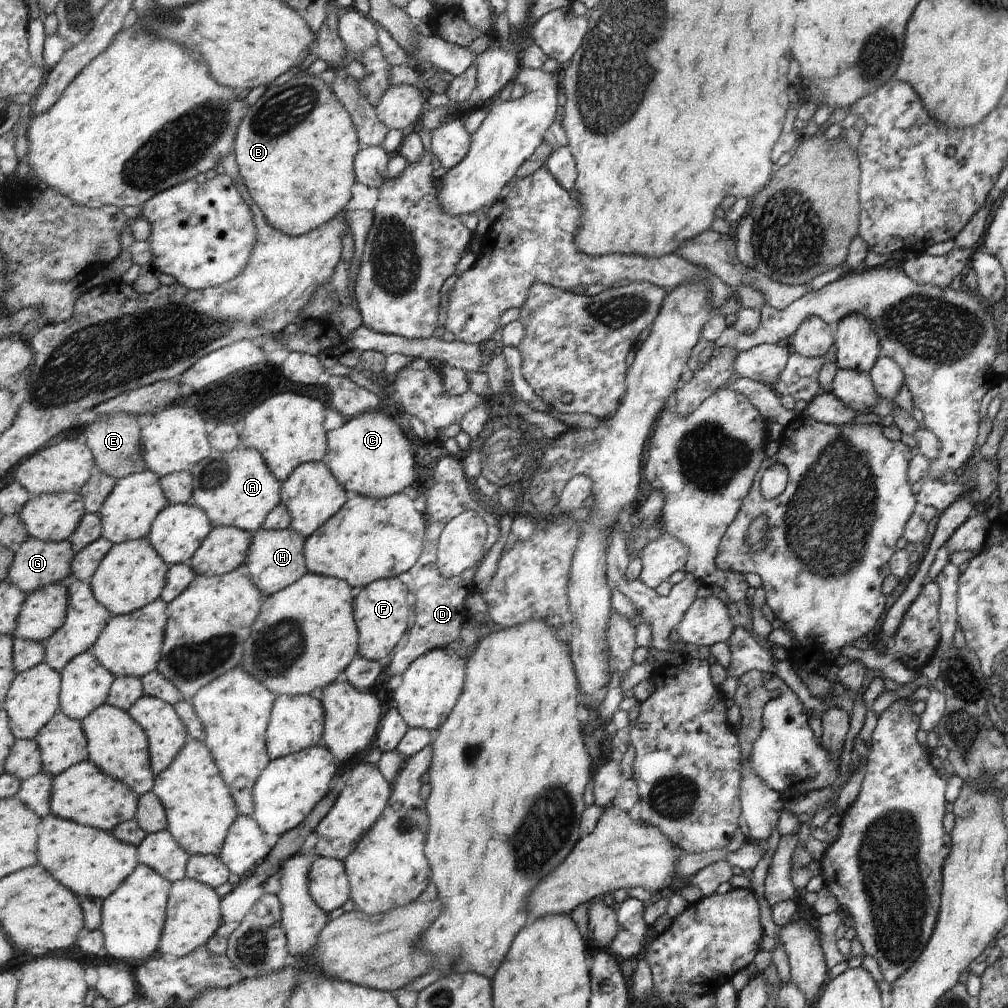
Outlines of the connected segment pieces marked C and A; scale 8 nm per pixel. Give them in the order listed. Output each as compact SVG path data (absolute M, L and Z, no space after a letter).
M379 409L355 416L345 426L328 431L328 454L323 461L351 495L361 494L381 500L409 490L417 480L409 438L390 414Z
M242 447L233 452L213 449L212 455L196 464L190 473L194 480L195 505L205 511L214 527L239 527L256 533L265 524L267 515L282 504L282 483L273 474L264 456L255 448Z

